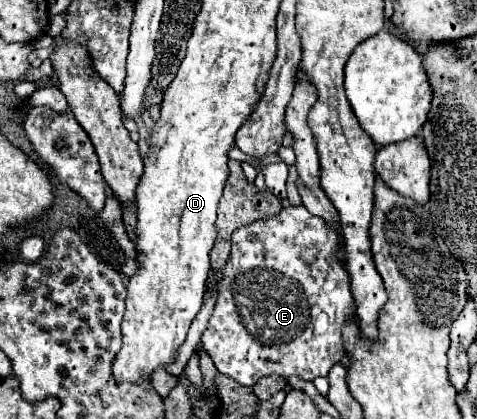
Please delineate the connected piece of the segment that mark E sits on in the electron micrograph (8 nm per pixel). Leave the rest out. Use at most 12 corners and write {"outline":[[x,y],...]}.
{"outline":[[304,206],[232,234],[202,346],[242,386],[312,382],[354,316]]}

